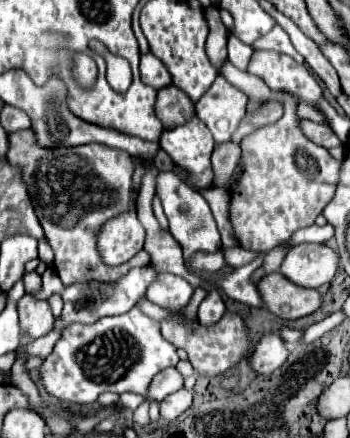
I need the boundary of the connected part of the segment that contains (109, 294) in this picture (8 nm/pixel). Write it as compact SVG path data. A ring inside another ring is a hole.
M143 266L143 268L131 268L123 278L119 278L117 282L77 282L71 286L65 286L59 276L55 274L55 270L45 270L43 274L43 288L39 294L35 294L35 298L39 300L47 300L53 294L59 294L65 302L63 306L63 314L61 320L55 322L55 328L65 328L71 322L81 322L81 324L91 324L103 316L115 316L115 314L125 314L127 310L131 310L133 304L137 304L147 286L155 280L157 270L153 266Z

